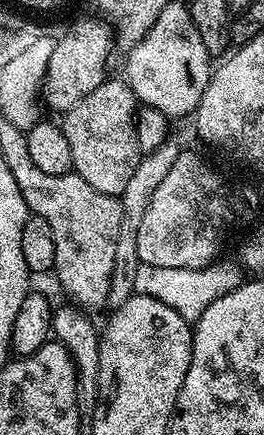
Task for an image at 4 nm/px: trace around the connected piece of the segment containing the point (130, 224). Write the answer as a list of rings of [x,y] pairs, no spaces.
[[[167,140],[160,148],[156,148],[150,154],[143,157],[131,179],[128,180],[127,187],[120,195],[122,200],[120,231],[116,240],[116,260],[112,260],[112,276],[108,284],[108,300],[106,306],[115,308],[124,304],[136,293],[136,268],[142,265],[140,256],[136,252],[136,237],[139,232],[140,222],[143,220],[144,212],[147,211],[148,200],[156,192],[168,171],[172,168],[181,154],[181,145],[177,145],[173,140]]]

